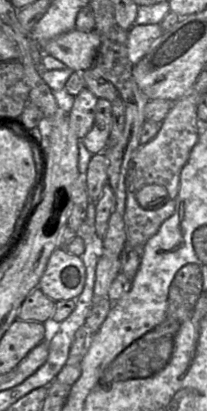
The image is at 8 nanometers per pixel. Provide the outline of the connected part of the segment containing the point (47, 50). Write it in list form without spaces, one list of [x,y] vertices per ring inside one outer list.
[[[73,29],[44,43],[39,43],[38,45],[43,54],[53,56],[63,62],[68,68],[76,72],[85,71],[93,66],[101,42],[102,37],[95,30],[90,32],[82,32],[77,29]]]

